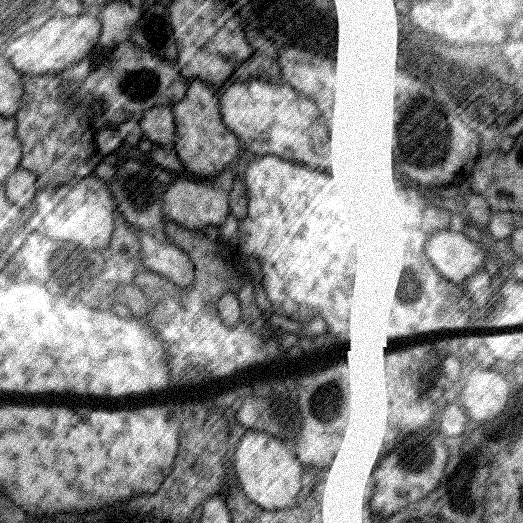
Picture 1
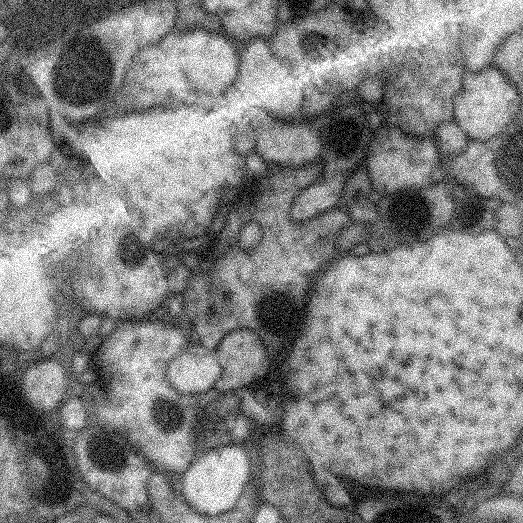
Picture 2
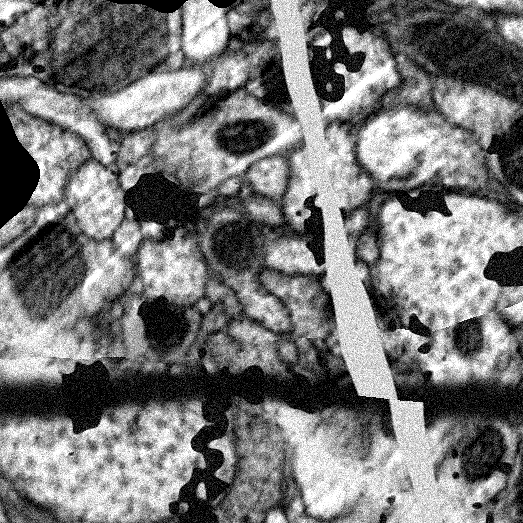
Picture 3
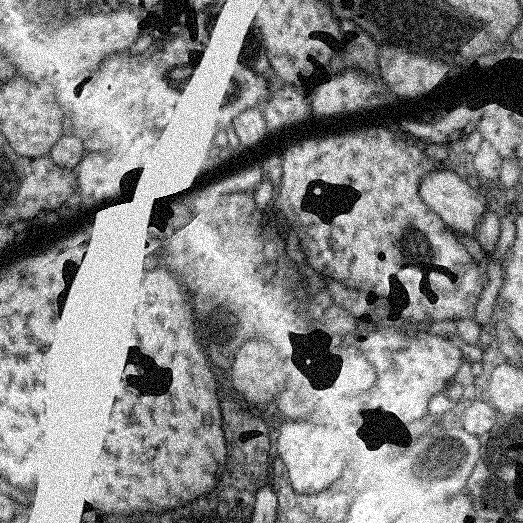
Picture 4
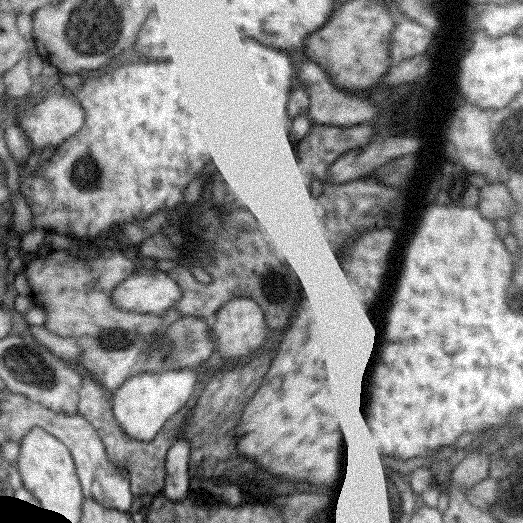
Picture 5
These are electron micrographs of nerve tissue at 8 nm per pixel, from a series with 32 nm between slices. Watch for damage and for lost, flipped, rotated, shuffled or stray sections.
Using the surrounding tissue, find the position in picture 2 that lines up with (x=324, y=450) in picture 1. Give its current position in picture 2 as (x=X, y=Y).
(x=163, y=458)

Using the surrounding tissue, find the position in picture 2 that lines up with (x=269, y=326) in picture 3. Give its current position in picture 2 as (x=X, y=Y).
(x=312, y=215)

